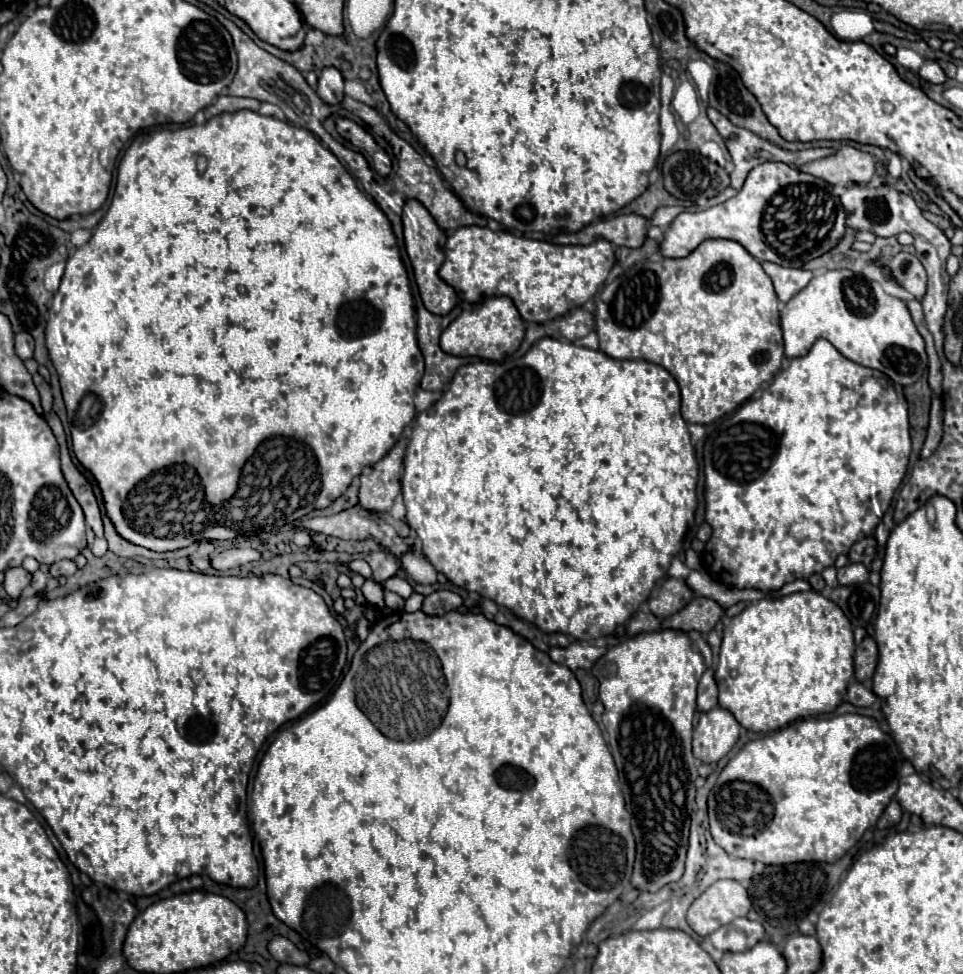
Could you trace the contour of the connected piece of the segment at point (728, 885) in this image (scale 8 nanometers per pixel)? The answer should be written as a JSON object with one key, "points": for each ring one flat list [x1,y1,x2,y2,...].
{"points":[[725,879,713,883,693,901,687,911,687,923,699,937,707,937,713,929,719,929,737,917,745,917,749,909,751,901,745,887,737,881]]}

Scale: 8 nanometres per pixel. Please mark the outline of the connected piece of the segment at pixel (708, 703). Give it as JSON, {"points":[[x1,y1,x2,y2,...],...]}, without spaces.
{"points":[[709,669,709,671,703,673,703,677,699,681,697,711,707,713,713,707,717,707,717,685,715,685,715,679,713,679,713,669]]}

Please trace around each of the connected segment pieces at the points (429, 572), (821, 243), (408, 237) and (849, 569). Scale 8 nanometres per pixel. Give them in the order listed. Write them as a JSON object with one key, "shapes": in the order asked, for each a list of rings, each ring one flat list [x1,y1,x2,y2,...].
{"shapes":[[[409,551,409,553,401,555,399,561,401,561,403,569,407,571,407,575,413,581,417,581,421,585,433,585,433,583,437,583,437,573,435,573,433,565,427,559,419,559,413,551]],[[763,163,749,173,743,189,729,201,699,213,677,215,677,219,669,225,665,239,661,241,661,253,673,259,687,257,693,249,697,249,707,239,731,239,743,245,759,261,771,261,781,267,801,269,805,263,829,253,833,247,839,245,839,241,845,237,847,217,849,211,841,205,839,195,833,191,833,185,829,185,827,181,817,179,809,173,801,173,785,163]],[[407,201,403,207,403,237,405,237,405,249,407,249,407,255,411,259,413,275,415,275,415,281,417,281,417,287,419,287,419,293,421,293,425,307,431,313,449,315,457,303,457,293,451,285,441,281,441,277,437,275,437,271,445,259,443,247,445,247,447,237,437,227,435,219,429,215,429,211,419,201]],[[849,563,843,569,837,569,837,579,841,585,859,585,869,579,869,571,861,563]]]}

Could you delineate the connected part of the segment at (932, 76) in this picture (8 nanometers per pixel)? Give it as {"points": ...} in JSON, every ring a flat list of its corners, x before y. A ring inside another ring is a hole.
{"points":[[925,61,925,65,919,69,919,75,929,81,929,83,937,83,937,85,943,85,947,81,947,75,943,73,943,69,937,65,937,61]]}

